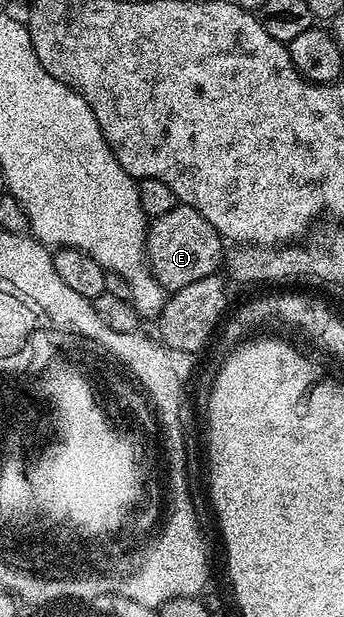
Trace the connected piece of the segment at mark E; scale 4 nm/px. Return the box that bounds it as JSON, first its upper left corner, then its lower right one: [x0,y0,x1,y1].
[147,204,225,292]

